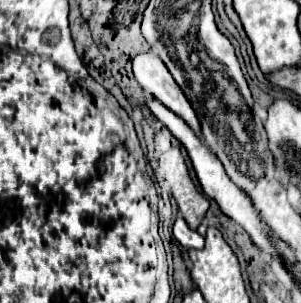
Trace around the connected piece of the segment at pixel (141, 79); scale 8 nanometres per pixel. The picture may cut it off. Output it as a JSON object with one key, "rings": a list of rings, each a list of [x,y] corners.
{"rings":[[[146,51],[134,57],[134,77],[144,89],[144,93],[162,101],[168,109],[180,115],[196,133],[200,133],[200,121],[192,105],[188,103],[182,89],[176,85],[170,71],[154,51]]]}

